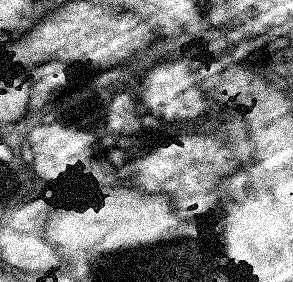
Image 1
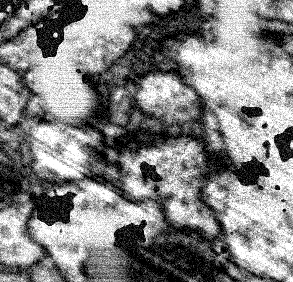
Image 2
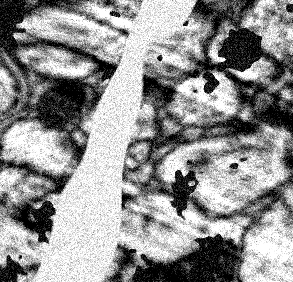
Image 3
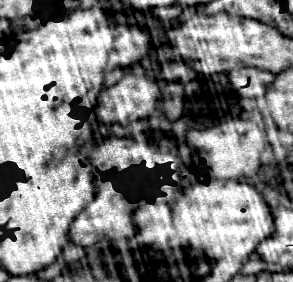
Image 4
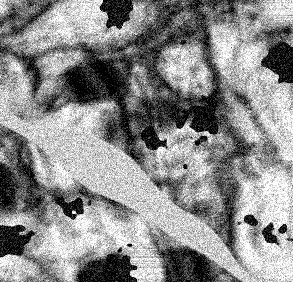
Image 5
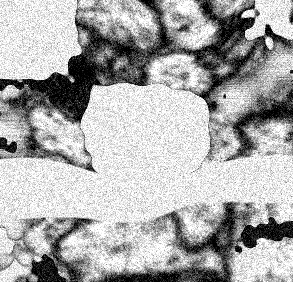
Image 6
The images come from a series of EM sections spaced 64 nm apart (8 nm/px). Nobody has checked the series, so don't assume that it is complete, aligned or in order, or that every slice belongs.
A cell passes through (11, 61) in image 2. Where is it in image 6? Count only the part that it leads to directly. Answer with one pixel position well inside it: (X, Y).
(105, 1)

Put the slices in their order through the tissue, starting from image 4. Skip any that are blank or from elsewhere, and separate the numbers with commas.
4, 2, 5, 1, 6, 3

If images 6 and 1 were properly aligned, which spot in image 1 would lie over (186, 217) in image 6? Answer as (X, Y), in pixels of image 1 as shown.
(185, 194)

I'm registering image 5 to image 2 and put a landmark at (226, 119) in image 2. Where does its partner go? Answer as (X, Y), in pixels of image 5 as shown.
(234, 106)

